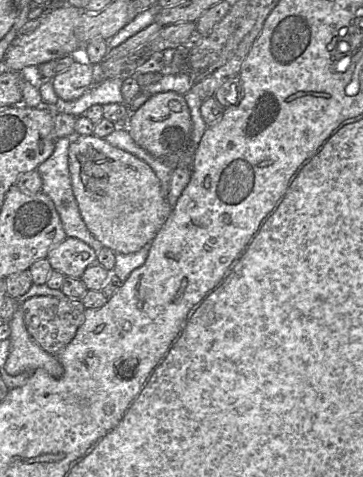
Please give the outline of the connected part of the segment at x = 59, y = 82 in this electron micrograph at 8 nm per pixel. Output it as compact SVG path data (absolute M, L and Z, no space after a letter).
M79 57L68 69L52 79L54 91L59 99L71 101L82 96L95 81L95 67Z

